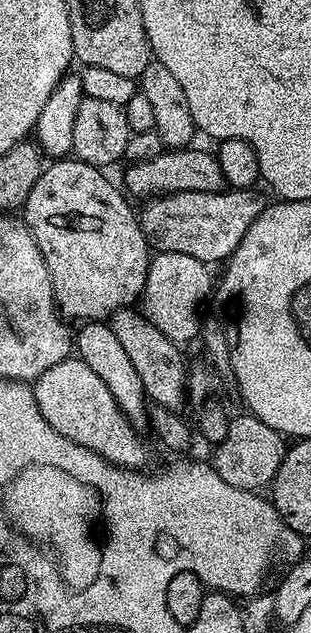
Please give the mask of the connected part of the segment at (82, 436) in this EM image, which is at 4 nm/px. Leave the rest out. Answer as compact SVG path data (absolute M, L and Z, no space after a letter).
M68 357L59 361L35 380L32 389L39 413L43 413L55 433L67 437L67 441L75 441L75 445L83 445L83 449L99 453L117 467L141 469L146 466L149 447L141 440L142 432L131 425L107 385L103 385L102 379L83 360Z

